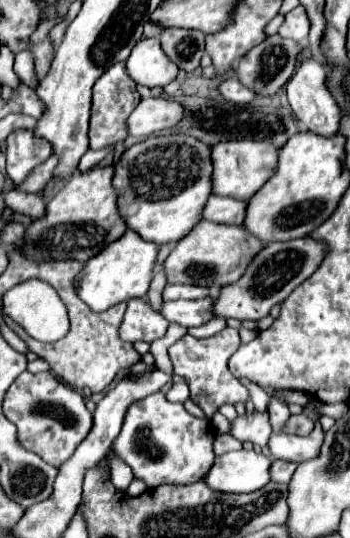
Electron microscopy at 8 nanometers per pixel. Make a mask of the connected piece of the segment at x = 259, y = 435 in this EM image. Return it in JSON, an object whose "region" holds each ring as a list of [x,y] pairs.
{"region":[[[253,413],[253,415],[241,415],[233,421],[231,427],[231,435],[233,437],[247,437],[249,443],[255,446],[267,447],[269,435],[271,435],[271,427],[269,427],[269,417],[267,413]]]}

